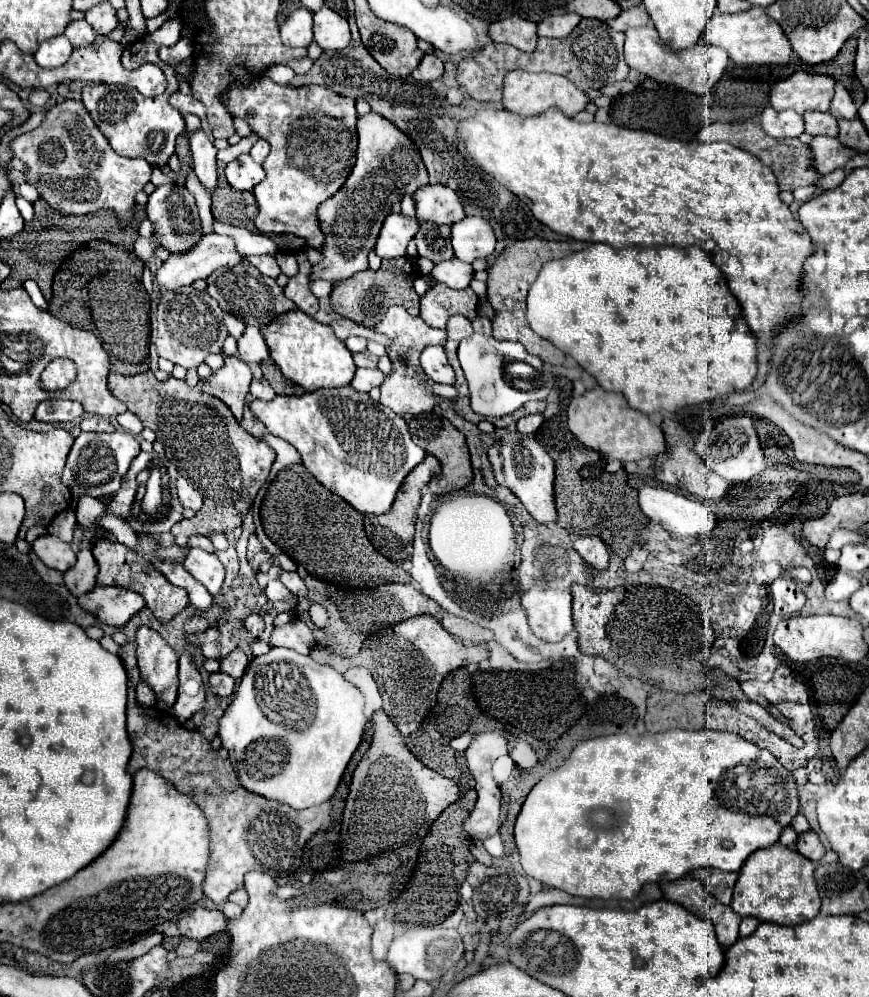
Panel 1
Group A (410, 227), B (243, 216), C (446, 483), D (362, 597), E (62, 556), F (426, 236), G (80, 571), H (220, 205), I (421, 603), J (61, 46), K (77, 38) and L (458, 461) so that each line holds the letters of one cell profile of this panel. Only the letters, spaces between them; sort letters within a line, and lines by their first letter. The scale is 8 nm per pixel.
A
B H
C L
D I
E
F
G
J
K

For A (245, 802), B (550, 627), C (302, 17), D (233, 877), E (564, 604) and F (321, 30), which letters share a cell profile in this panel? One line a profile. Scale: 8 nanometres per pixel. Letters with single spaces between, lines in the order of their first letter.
A D
B E
C
F

